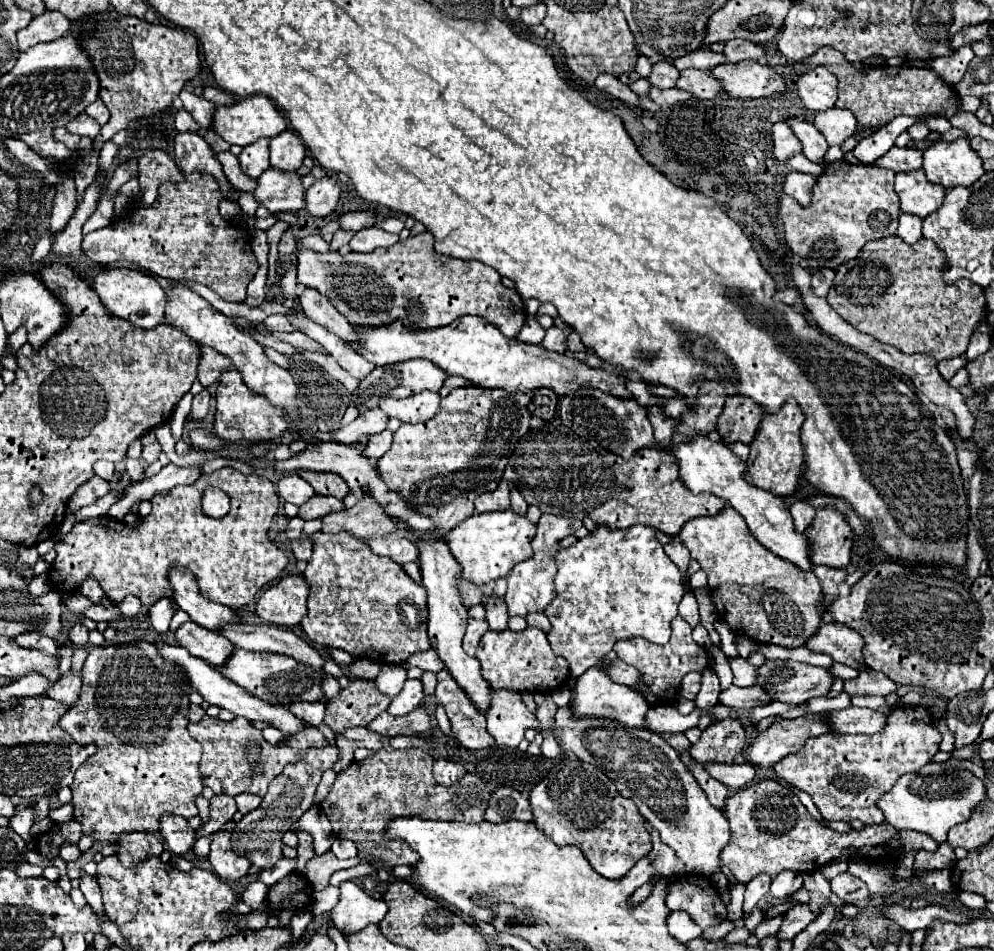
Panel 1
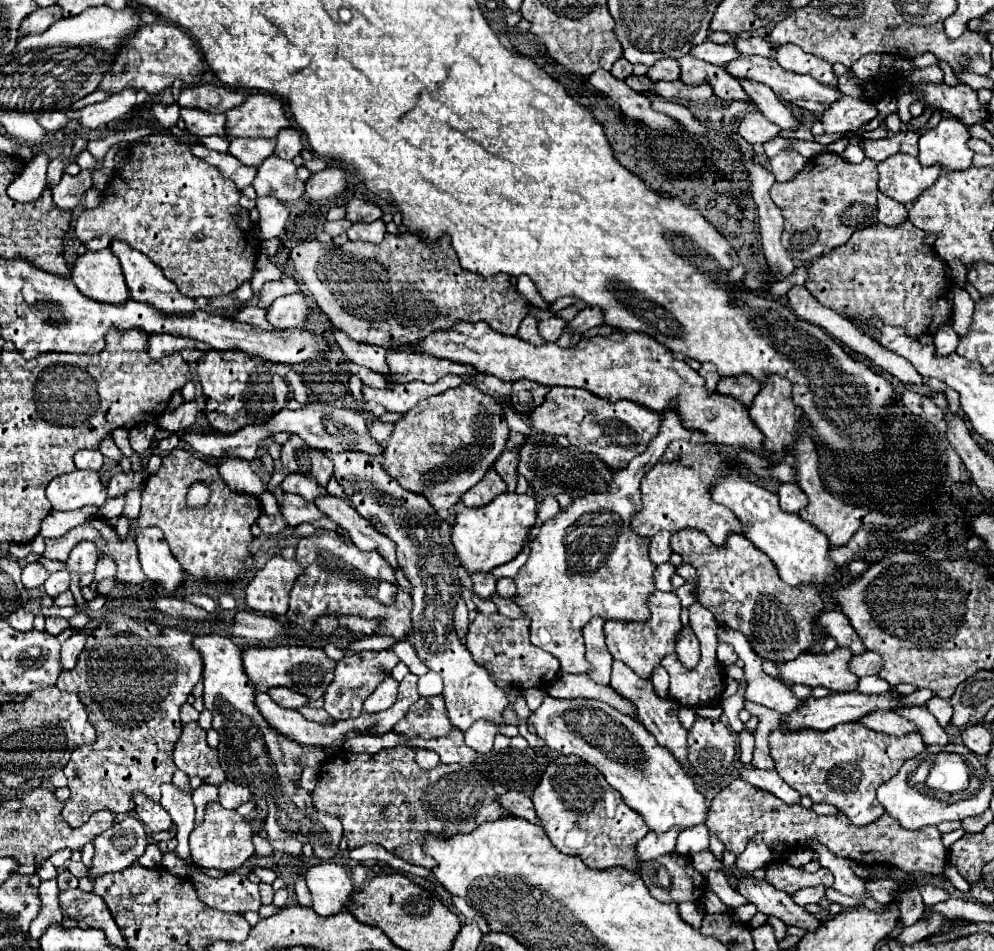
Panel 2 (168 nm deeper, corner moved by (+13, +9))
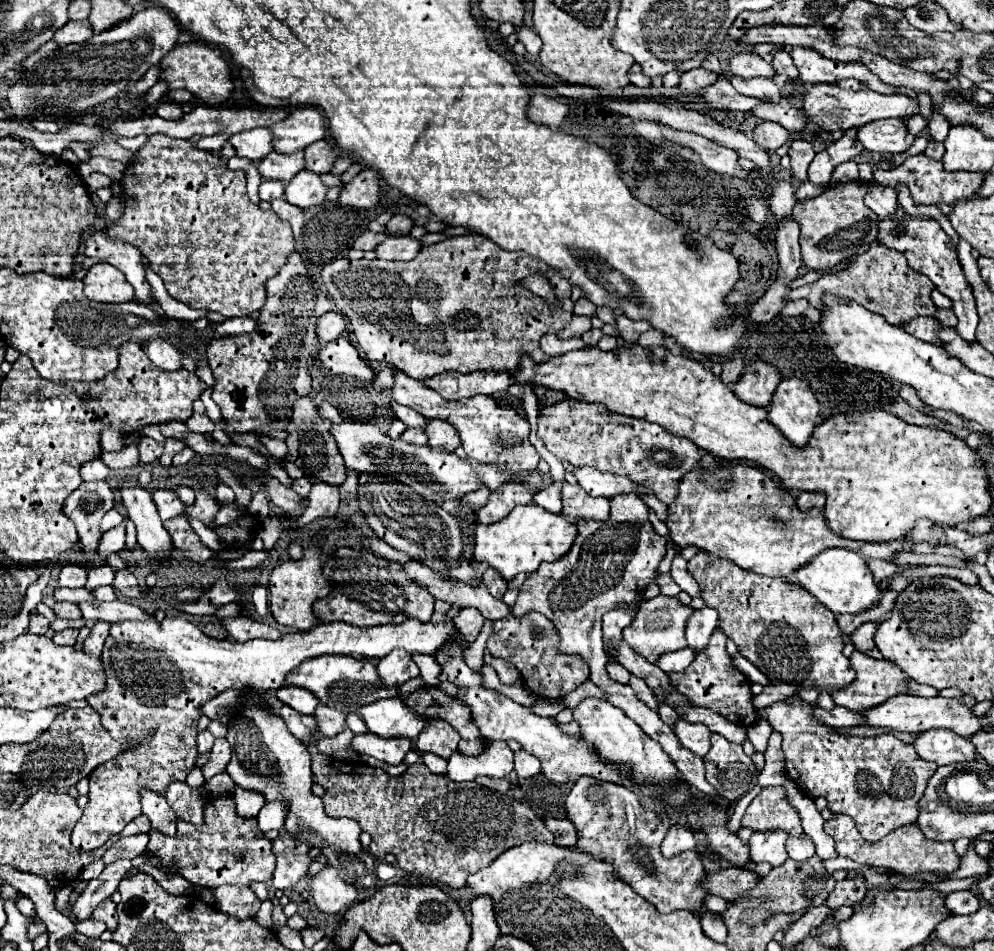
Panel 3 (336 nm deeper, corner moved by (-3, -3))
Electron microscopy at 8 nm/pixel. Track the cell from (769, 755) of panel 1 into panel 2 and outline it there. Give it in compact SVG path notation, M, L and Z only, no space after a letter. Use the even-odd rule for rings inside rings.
M888 690L884 694L862 694L862 692L842 692L842 694L832 694L826 698L808 698L796 712L784 716L786 724L782 726L782 730L794 732L800 728L814 728L814 730L830 730L836 724L844 724L844 722L858 722L860 718L876 712L876 710L900 710L906 708L908 704L904 704L902 700L904 696L898 694L896 690Z

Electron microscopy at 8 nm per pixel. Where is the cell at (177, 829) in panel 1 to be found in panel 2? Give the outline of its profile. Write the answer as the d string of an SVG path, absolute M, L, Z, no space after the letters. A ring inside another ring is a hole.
M136 792L134 796L134 804L136 804L136 814L138 818L144 822L144 826L148 828L148 832L160 832L160 830L168 830L172 826L172 818L170 814L152 798L142 796L142 792Z

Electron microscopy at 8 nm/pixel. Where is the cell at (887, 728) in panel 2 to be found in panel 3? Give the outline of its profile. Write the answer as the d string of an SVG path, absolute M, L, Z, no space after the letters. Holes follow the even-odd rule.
M932 728L926 732L918 732L914 734L912 746L922 760L936 762L938 766L976 758L976 748L970 742L970 738L956 736L954 732L948 730Z

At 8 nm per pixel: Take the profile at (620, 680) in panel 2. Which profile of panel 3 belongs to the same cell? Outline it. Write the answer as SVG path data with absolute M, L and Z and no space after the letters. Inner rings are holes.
M608 662L608 674L612 676L612 680L616 680L616 682L620 682L620 684L628 684L628 680L630 680L630 676L632 676L624 666L612 664L612 662Z

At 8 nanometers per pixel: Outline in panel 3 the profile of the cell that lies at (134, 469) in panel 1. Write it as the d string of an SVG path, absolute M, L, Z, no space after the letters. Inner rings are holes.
M104 430L100 436L100 444L102 444L102 450L106 452L120 452L124 448L122 434L116 430Z

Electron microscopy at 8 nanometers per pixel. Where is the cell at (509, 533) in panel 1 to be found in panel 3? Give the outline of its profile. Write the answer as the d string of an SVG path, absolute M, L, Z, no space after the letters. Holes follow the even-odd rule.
M536 504L516 506L502 522L496 524L476 524L474 538L474 558L482 564L494 568L506 582L510 582L520 572L534 572L540 562L556 562L576 538L576 524L564 520L560 514L552 514Z

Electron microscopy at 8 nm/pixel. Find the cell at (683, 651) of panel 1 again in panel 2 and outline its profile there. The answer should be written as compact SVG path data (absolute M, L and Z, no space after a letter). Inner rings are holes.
M656 590L648 596L648 610L650 616L644 622L622 622L622 620L608 620L604 624L606 644L614 660L628 664L640 678L650 678L652 670L660 666L660 660L666 654L672 654L676 648L676 634L680 632L680 598L674 592Z

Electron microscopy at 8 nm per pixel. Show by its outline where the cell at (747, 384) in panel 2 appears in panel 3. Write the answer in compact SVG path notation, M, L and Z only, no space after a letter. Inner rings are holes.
M752 362L748 372L732 386L732 392L736 392L736 396L746 404L768 408L778 384L780 374L774 366L766 362Z

